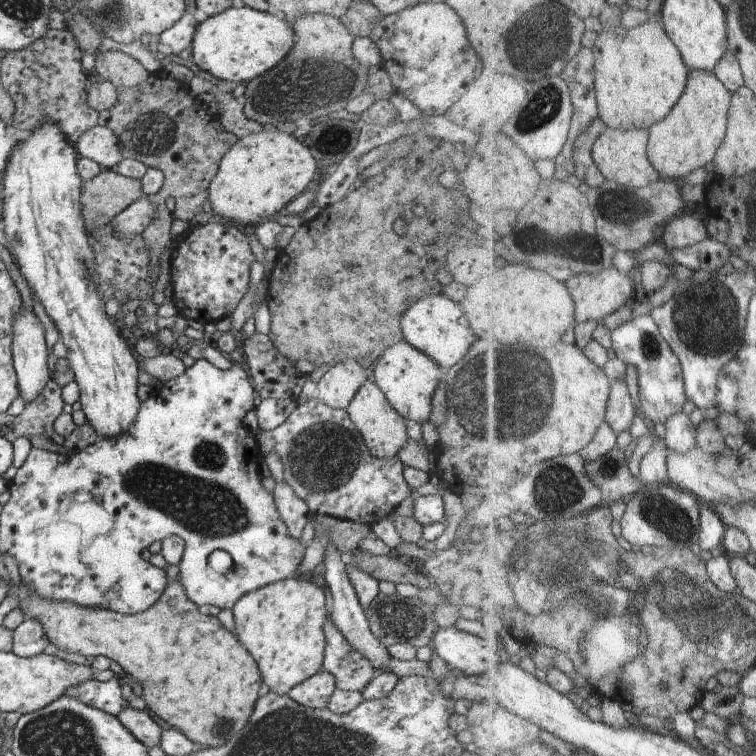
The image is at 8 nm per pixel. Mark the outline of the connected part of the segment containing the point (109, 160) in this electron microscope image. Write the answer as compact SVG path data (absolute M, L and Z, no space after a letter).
M96 125L84 132L74 147L79 157L97 162L104 170L116 166L123 159L118 138L104 125Z

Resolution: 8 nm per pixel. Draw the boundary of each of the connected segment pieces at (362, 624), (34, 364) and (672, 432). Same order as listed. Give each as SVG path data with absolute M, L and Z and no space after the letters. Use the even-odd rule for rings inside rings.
M326 552L324 554L324 570L326 590L329 595L329 609L330 618L336 625L336 628L344 635L344 638L355 648L356 651L362 653L374 668L385 668L385 663L392 658L387 647L384 646L383 640L376 638L372 632L369 624L369 618L366 616L366 611L360 606L358 596L352 583L350 582L348 573L346 572L346 565L340 557L341 553Z
M20 306L12 322L13 367L17 376L19 395L25 403L32 402L51 380L48 366L48 348L44 340L45 329L32 308Z
M678 414L666 425L666 444L680 454L688 454L699 447L699 428L695 428L688 414Z

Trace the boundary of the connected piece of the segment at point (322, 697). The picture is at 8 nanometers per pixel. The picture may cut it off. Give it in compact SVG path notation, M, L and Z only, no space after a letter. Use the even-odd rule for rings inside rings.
M322 670L308 680L304 680L302 684L294 686L289 696L294 702L306 708L326 709L336 689L335 678L329 672Z

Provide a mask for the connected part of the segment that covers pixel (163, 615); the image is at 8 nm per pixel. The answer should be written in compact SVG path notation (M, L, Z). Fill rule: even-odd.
M180 580L168 583L160 598L142 614L120 614L105 608L82 608L71 602L46 600L28 589L20 590L19 598L20 610L42 624L44 634L58 650L82 654L91 659L106 656L118 662L123 668L123 674L131 676L134 682L142 686L142 697L146 700L150 714L170 726L176 726L188 740L192 740L192 744L221 745L246 726L264 682L260 668L237 636L228 631L218 621L218 617L201 614L199 607L188 600Z

